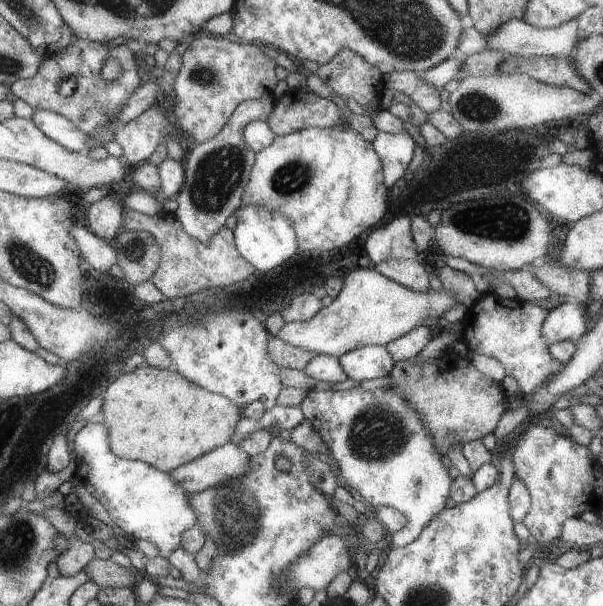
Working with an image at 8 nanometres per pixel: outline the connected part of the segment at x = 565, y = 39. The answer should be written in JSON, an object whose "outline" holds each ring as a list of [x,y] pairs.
{"outline":[[[511,19],[502,27],[497,28],[495,32],[484,37],[486,40],[486,48],[492,51],[502,52],[505,58],[508,56],[535,58],[557,57],[560,54],[571,55],[581,36],[581,30],[575,19],[563,23],[554,29],[534,27],[527,24],[523,19]]]}

